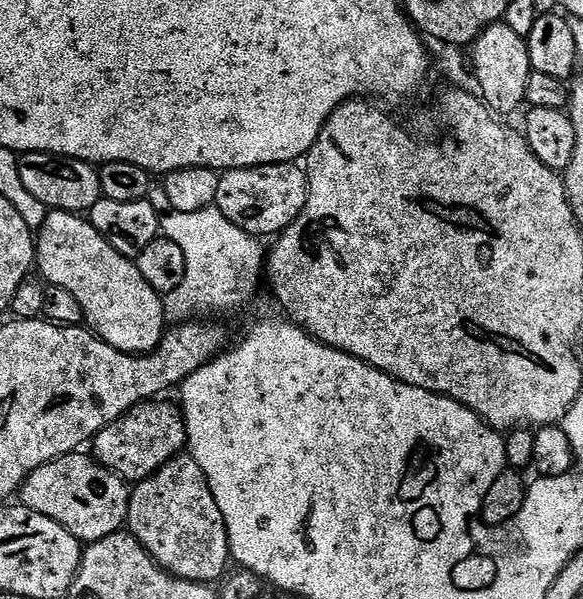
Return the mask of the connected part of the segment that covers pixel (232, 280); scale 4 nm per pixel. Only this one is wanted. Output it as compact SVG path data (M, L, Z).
M161 187L152 188L148 199L155 211L160 212L160 232L164 238L181 247L185 256L186 273L175 290L163 300L163 320L168 326L180 323L203 321L209 317L233 315L237 303L231 299L217 299L214 302L201 295L255 295L265 273L267 253L254 236L233 225L218 207L212 205L197 213L177 213L170 210L168 198Z

